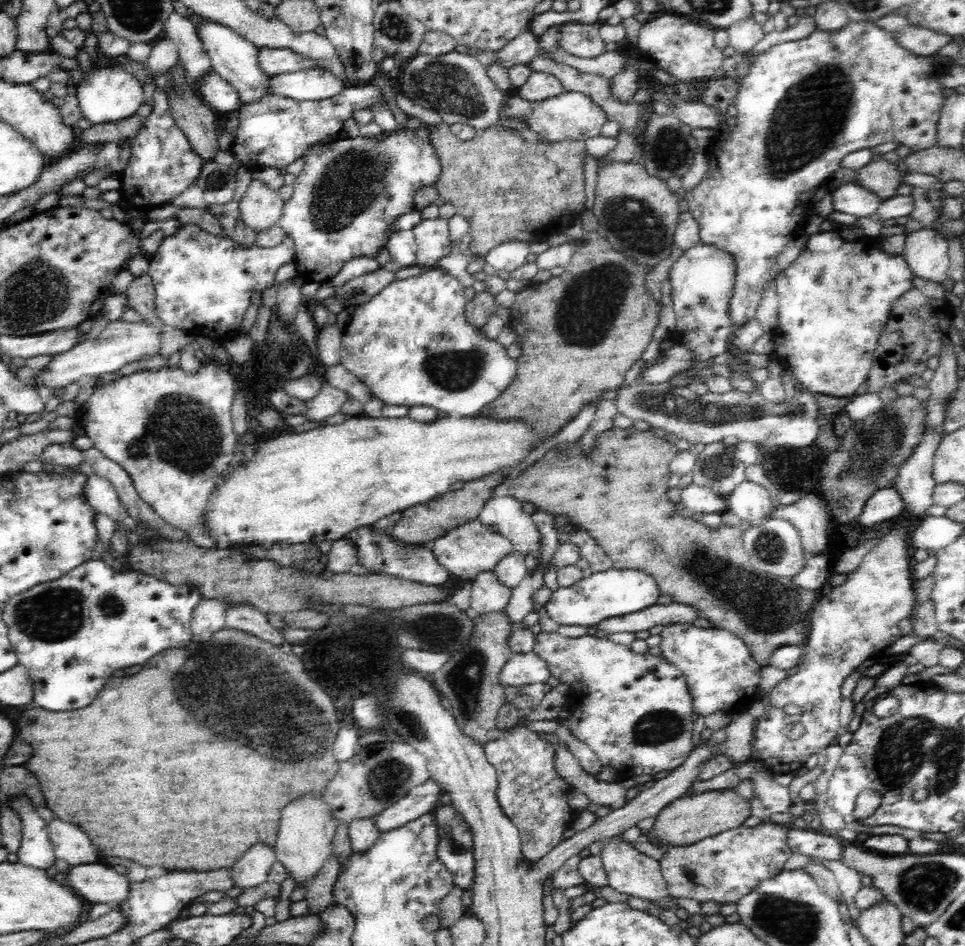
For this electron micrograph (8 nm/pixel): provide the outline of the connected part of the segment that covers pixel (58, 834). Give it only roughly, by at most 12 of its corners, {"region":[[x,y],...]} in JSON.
{"region":[[56,818],[47,831],[70,867],[102,862],[90,838]]}

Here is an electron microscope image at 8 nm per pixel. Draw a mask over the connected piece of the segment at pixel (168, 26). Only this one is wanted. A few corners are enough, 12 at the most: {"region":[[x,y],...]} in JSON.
{"region":[[174,11],[163,32],[178,45],[180,64],[198,92],[212,68],[190,16]]}

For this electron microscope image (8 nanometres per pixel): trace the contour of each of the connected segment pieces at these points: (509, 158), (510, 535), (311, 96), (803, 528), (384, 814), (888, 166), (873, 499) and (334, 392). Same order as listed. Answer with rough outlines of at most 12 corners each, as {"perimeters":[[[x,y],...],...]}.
{"perimeters":[[[431,127],[433,186],[467,252],[564,232],[586,201],[584,141]],[[490,497],[477,519],[539,559],[538,527],[516,498]],[[311,68],[270,76],[270,94],[302,102],[345,86]],[[814,492],[770,516],[799,530],[806,557],[830,546],[827,501]],[[433,778],[381,810],[377,829],[394,830],[438,806],[443,787]],[[896,163],[860,168],[855,183],[884,201],[903,184]],[[894,487],[875,490],[858,524],[872,528],[905,508]],[[323,383],[319,394],[306,400],[308,421],[322,422],[341,412],[349,395]]]}

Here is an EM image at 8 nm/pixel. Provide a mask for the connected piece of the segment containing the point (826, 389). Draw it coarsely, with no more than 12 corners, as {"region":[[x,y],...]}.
{"region":[[809,235],[775,278],[777,358],[810,392],[846,396],[851,422],[901,255]]}

